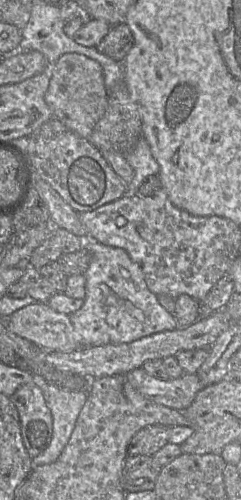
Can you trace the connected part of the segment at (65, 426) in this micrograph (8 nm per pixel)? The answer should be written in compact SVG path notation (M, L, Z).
M37 380L43 392L47 407L53 420L52 439L47 449L32 458L33 466L55 462L67 445L74 430L79 413L86 402L84 391L69 391L44 380Z

